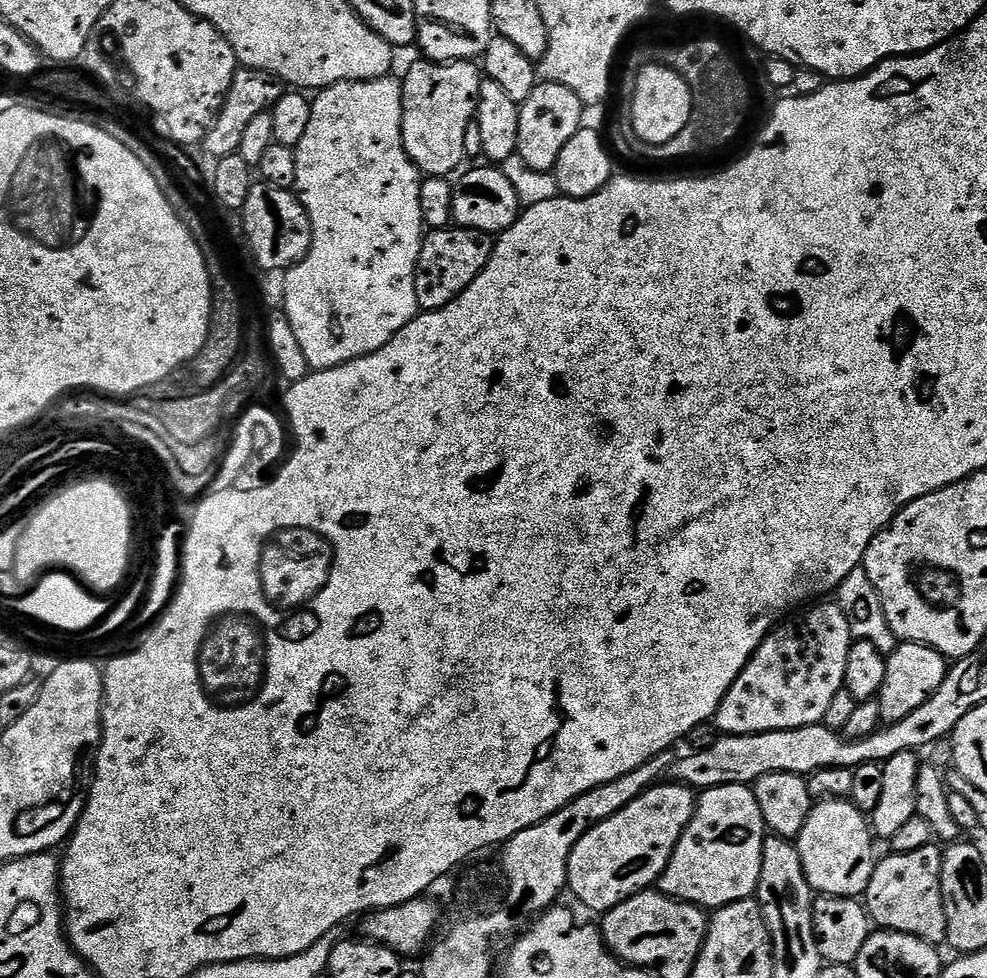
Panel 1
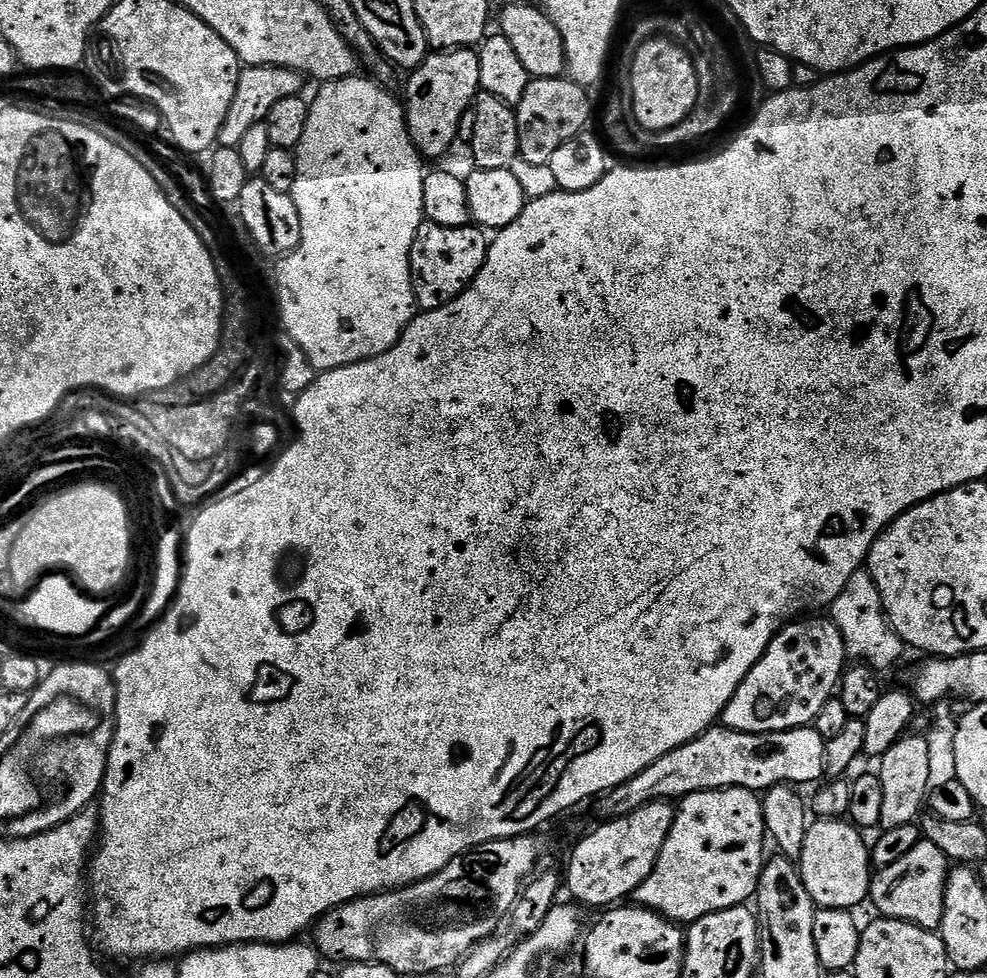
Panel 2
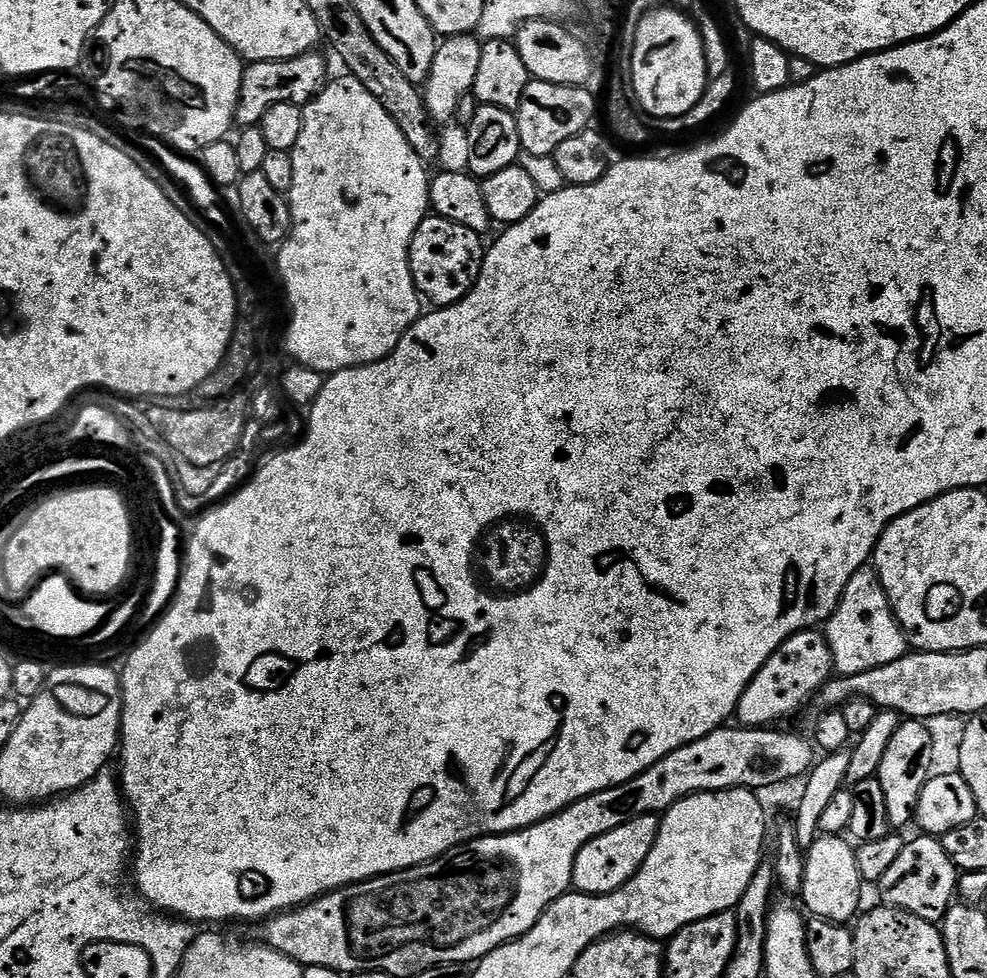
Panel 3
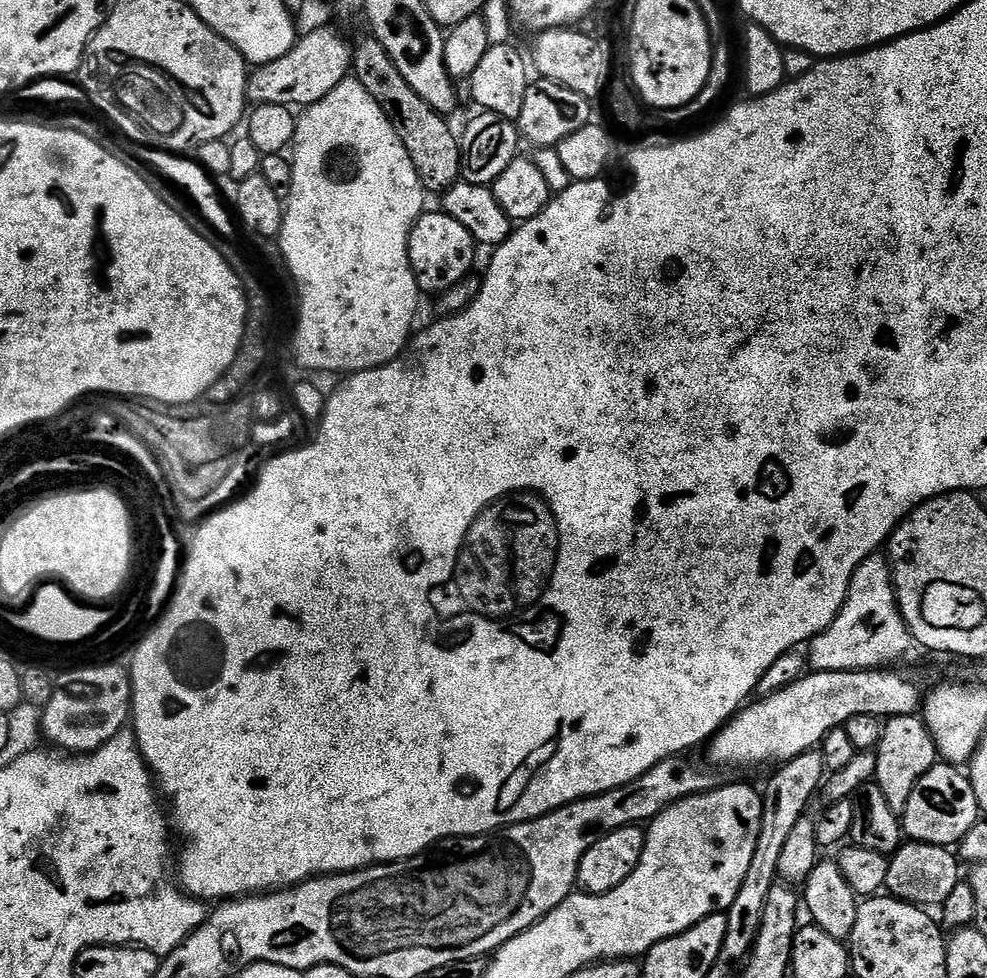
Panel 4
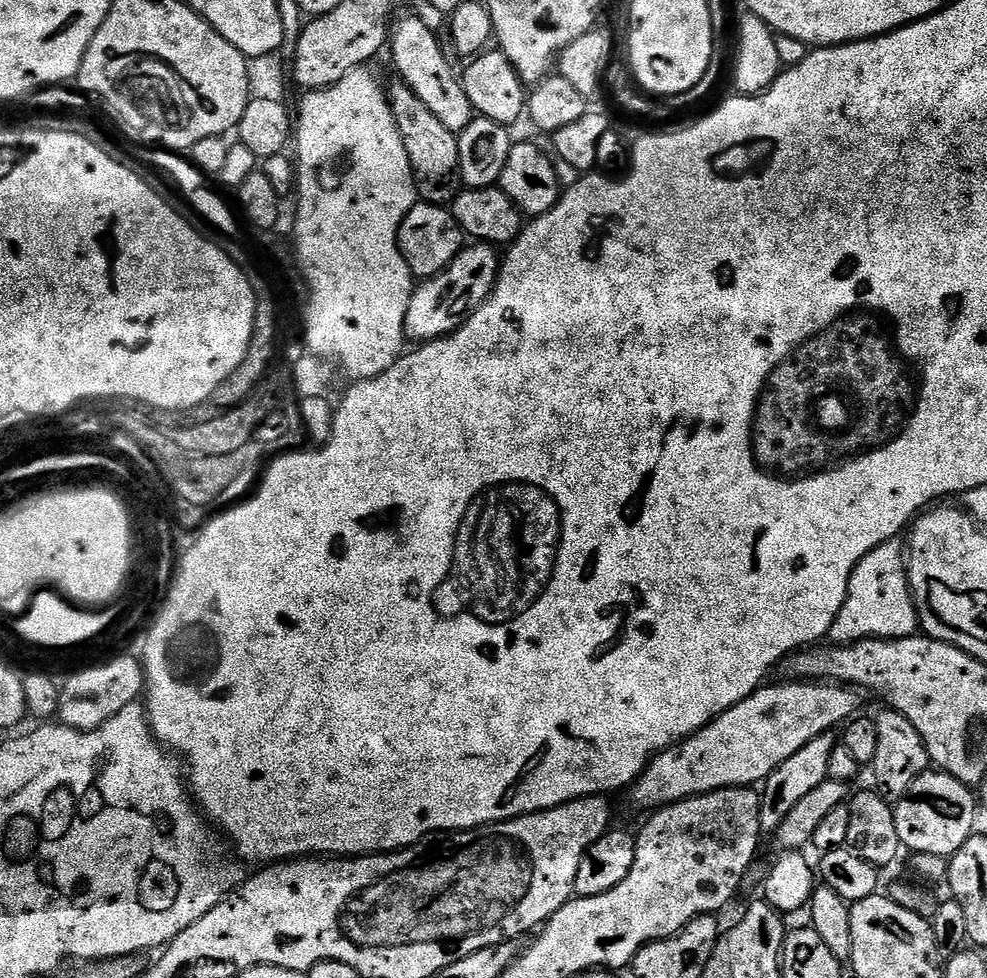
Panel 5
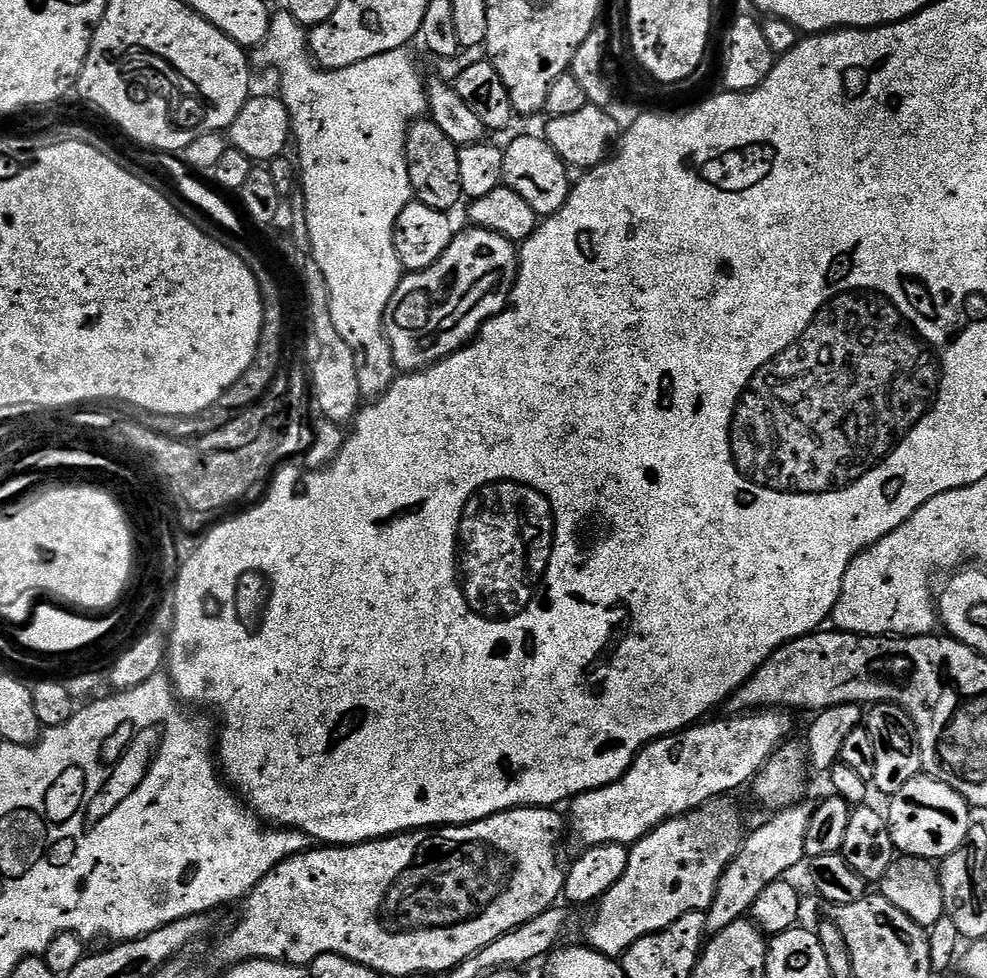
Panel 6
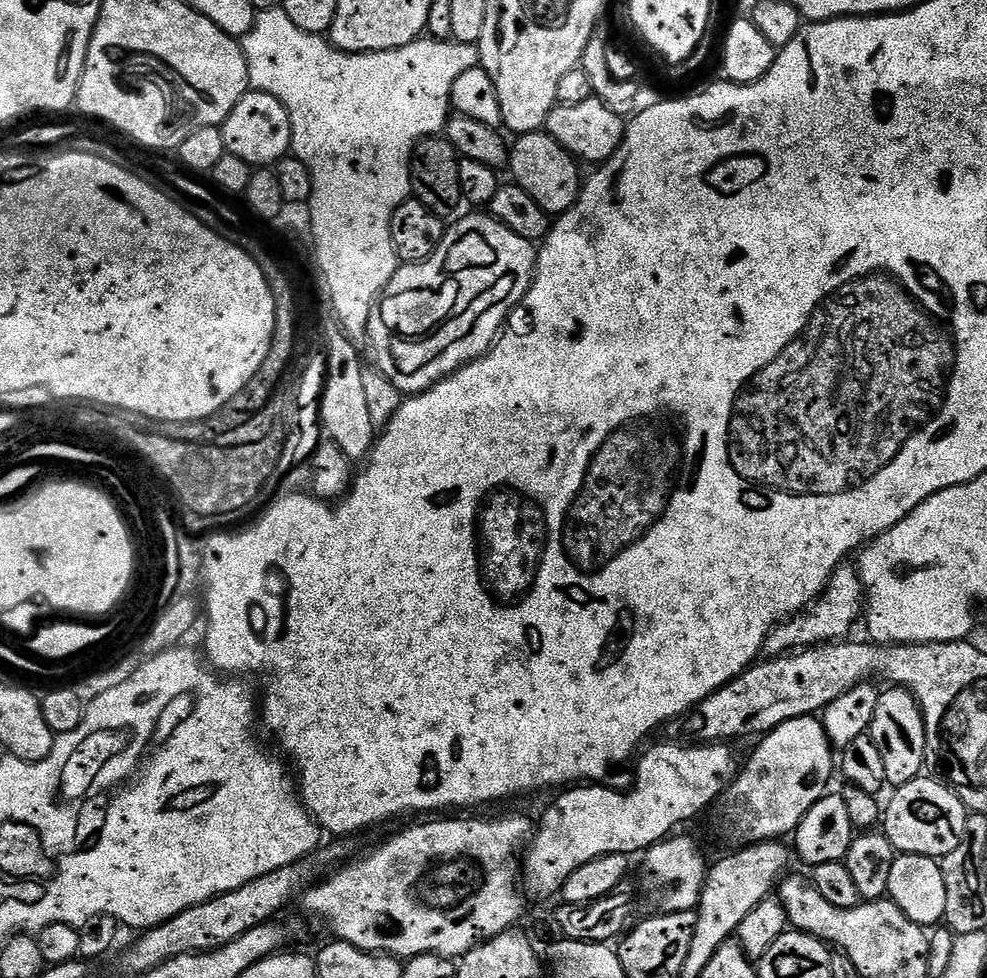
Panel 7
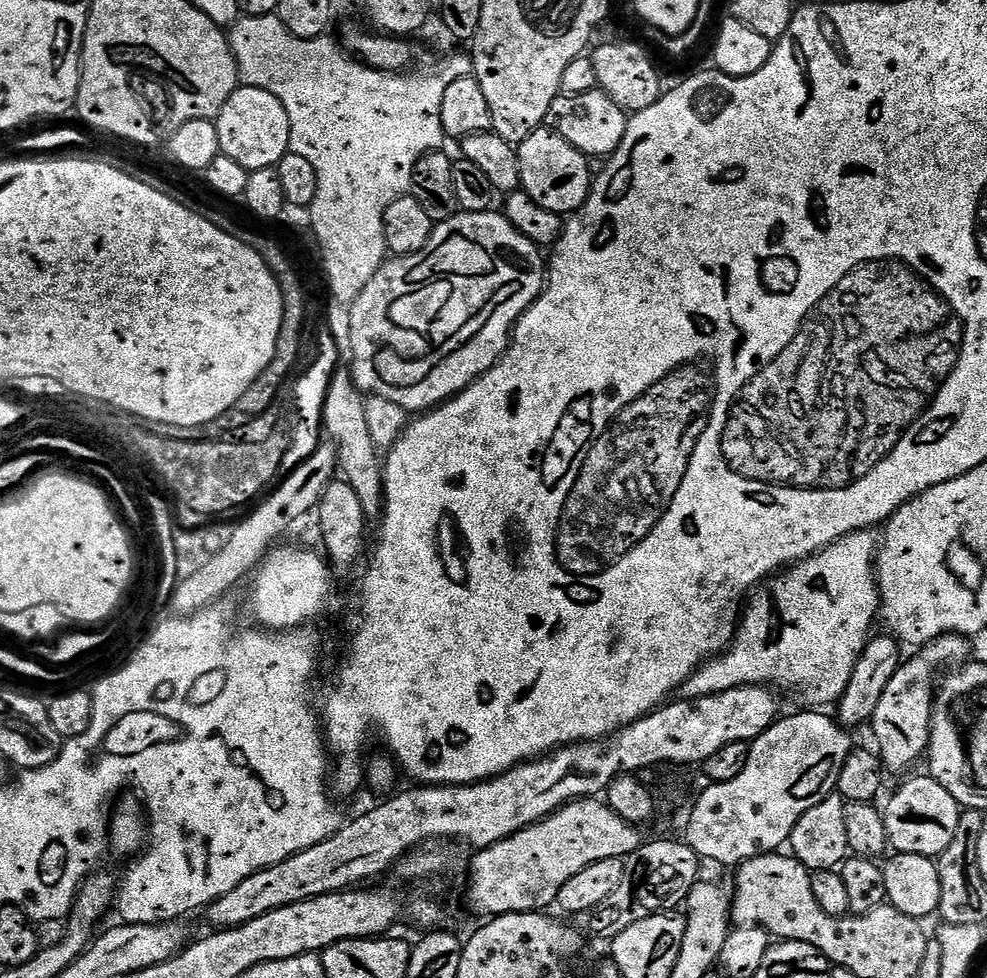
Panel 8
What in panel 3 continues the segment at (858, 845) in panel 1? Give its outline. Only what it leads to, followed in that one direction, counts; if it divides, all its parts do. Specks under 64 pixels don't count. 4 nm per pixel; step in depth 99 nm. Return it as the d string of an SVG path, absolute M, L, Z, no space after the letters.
M843 835L817 836L816 841L807 848L804 857L804 881L799 890L799 895L804 896L803 907L808 907L817 920L847 925L861 911L860 888L862 889L862 881L856 848Z

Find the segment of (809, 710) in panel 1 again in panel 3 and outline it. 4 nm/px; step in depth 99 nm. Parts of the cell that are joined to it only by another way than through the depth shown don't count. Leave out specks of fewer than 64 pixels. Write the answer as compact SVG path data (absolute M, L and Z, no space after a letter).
M809 630L794 634L746 686L736 707L735 719L745 728L779 725L776 724L779 720L794 715L811 696L819 697L823 693L825 684L833 679L835 667L828 638L823 631Z

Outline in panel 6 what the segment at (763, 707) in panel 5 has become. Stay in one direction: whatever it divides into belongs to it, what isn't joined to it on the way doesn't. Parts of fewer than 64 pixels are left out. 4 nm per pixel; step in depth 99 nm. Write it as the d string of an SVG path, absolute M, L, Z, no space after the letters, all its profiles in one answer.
M780 710L732 714L727 717L729 720L709 719L699 726L653 740L613 784L572 797L571 835L573 832L584 848L599 844L631 846L653 832L663 820L727 797L743 784L751 785L768 759L793 735L788 716L791 715Z

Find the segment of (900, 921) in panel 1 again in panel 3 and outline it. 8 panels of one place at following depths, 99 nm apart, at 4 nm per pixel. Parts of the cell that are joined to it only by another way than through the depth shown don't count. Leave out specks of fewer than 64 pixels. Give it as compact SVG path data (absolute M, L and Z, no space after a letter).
M917 835L917 840L909 839L902 854L898 854L894 866L886 870L881 878L878 891L885 905L899 912L909 912L926 922L939 925L944 915L954 903L958 892L958 869L946 854L943 843L935 836Z

